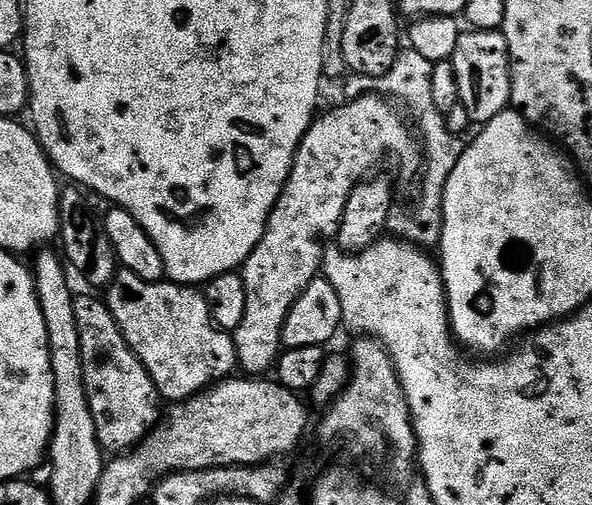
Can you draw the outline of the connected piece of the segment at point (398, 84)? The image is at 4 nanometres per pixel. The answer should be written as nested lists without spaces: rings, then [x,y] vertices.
[[[410,47],[401,48],[398,59],[385,75],[364,76],[349,74],[343,80],[342,96],[344,101],[369,96],[383,96],[396,101],[404,101],[407,114],[417,129],[422,152],[422,174],[420,193],[413,213],[400,203],[394,203],[387,215],[385,232],[397,240],[409,241],[428,251],[435,250],[441,241],[442,219],[444,218],[445,187],[450,174],[464,154],[465,140],[453,135],[446,127],[446,115],[435,106],[431,88],[431,76],[435,62],[423,58],[418,51]]]

